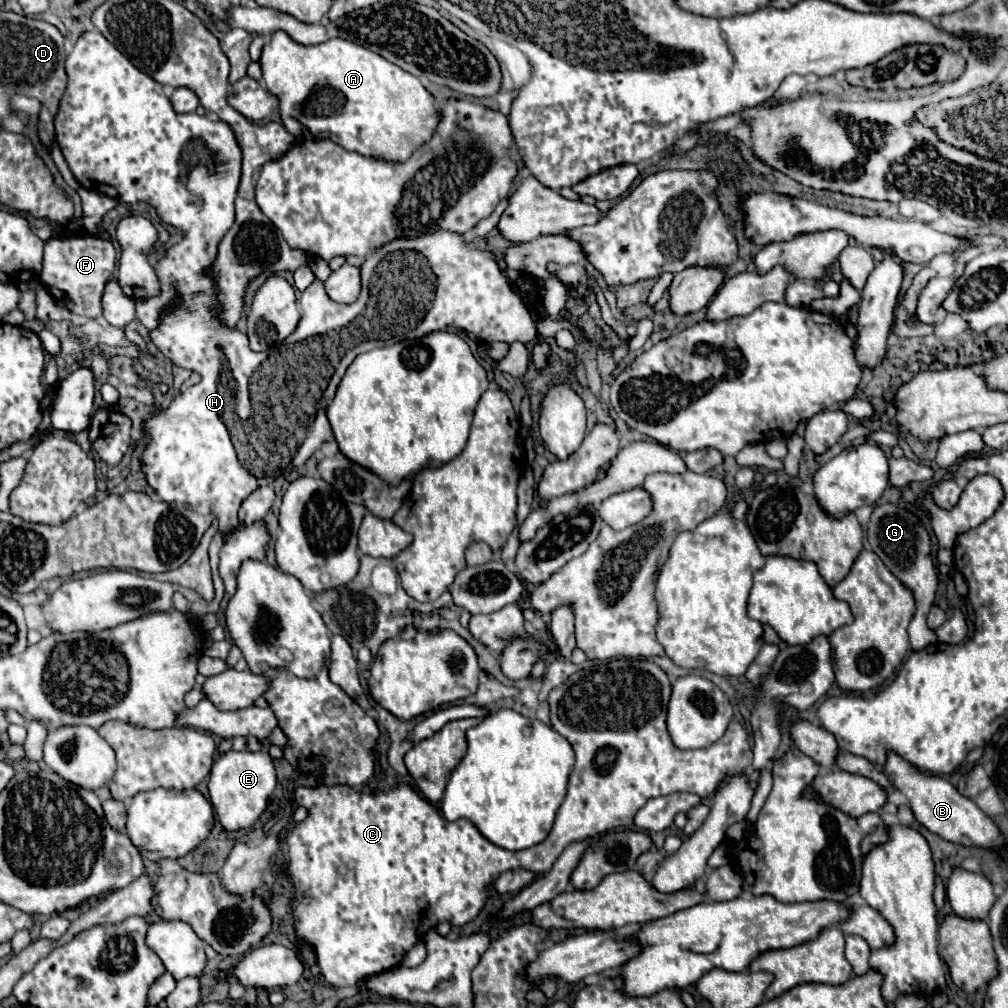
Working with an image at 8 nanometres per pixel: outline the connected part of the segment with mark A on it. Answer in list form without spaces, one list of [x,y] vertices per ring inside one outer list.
[[[276,32],[262,50],[260,66],[266,90],[278,96],[282,124],[296,138],[300,126],[306,126],[314,138],[330,138],[350,152],[406,162],[436,132],[440,110],[422,82],[354,42],[332,38],[318,46],[300,46],[286,32]]]

